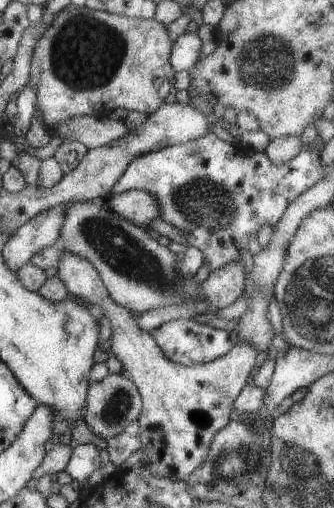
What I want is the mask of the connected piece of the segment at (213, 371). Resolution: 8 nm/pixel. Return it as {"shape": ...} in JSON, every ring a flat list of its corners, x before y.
{"shape":[[62,251,56,269,56,277,65,285,67,292,108,319,111,326,109,351,121,362,122,371,137,387,142,402,141,413,136,420,139,425,137,439,142,449,141,461,136,465,138,471,186,479,203,463,215,435,230,423,229,414,234,408,234,401,246,386,245,380,251,370,256,369,258,351,249,343,238,341,226,355,211,362,194,365,173,363,163,355,163,349,153,339,153,335,139,329,138,319,133,319,135,313,117,305,109,297,98,271,89,261,69,251]]}

